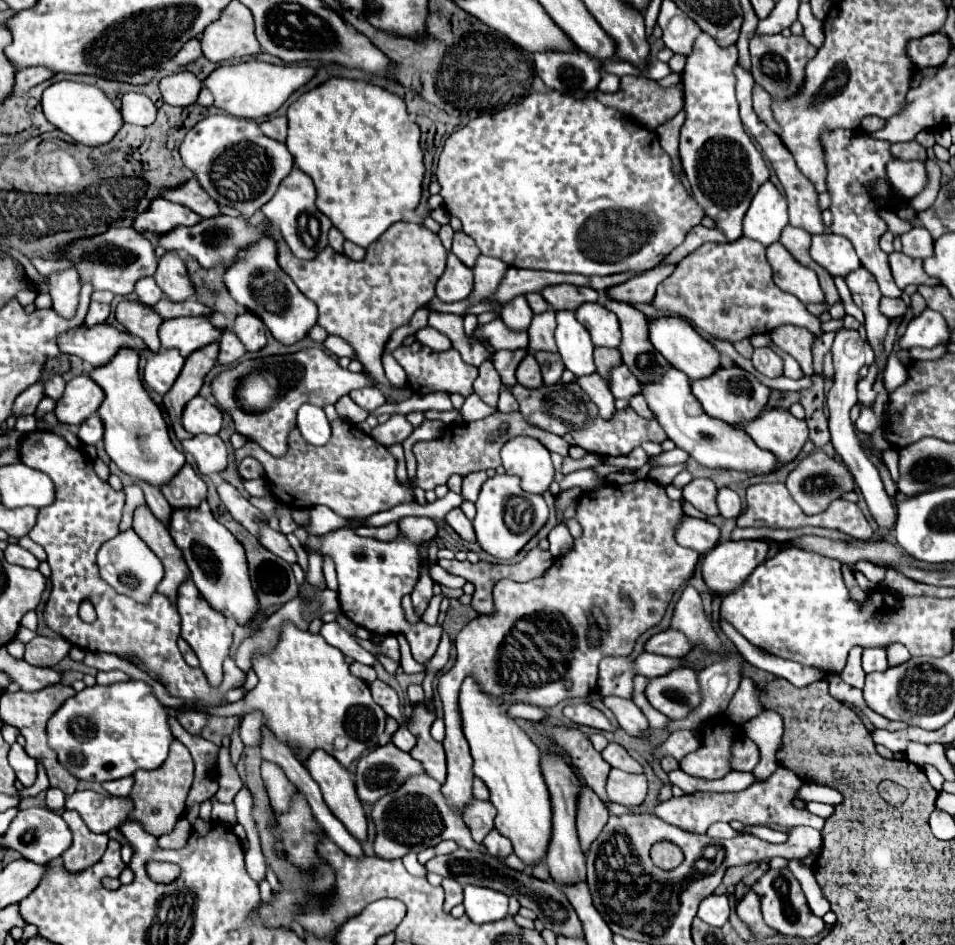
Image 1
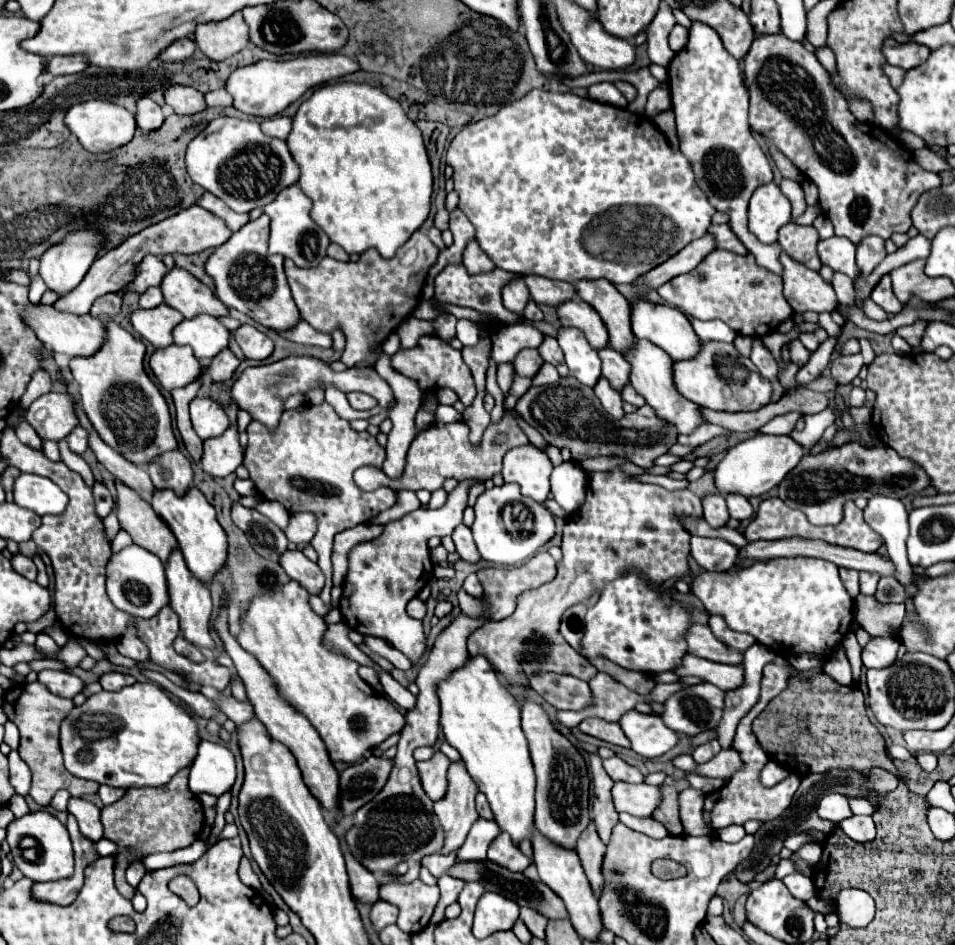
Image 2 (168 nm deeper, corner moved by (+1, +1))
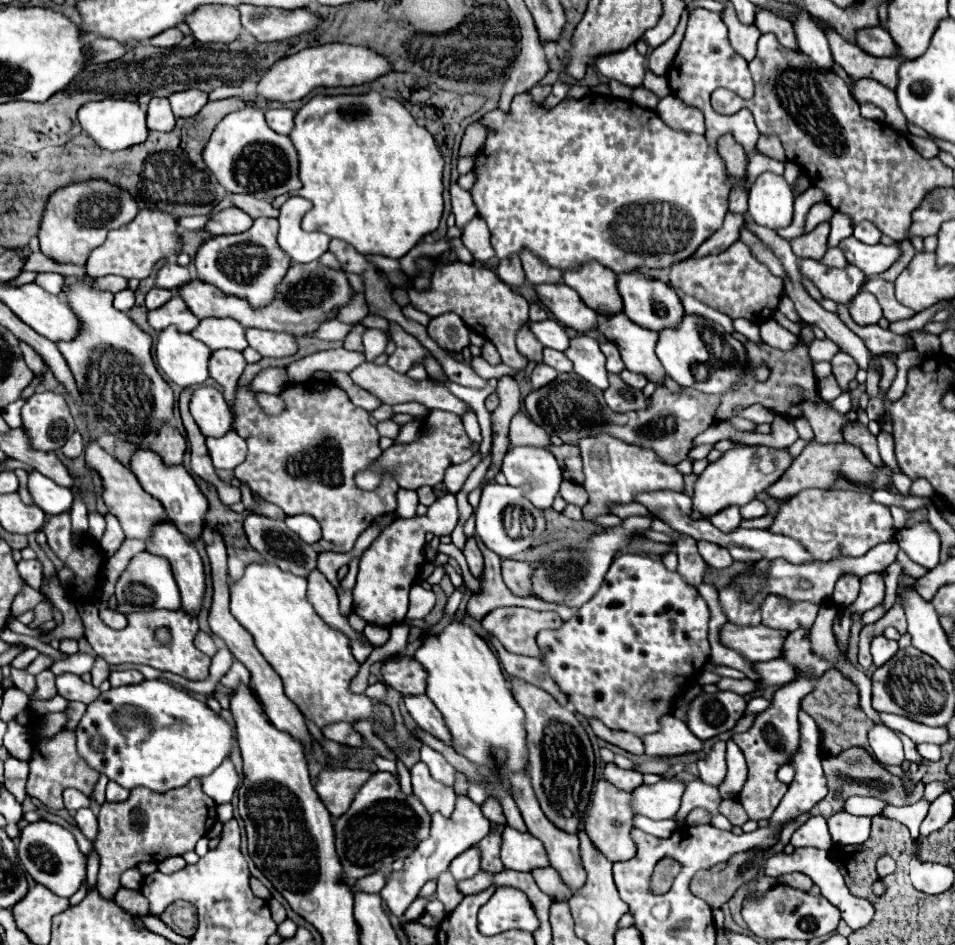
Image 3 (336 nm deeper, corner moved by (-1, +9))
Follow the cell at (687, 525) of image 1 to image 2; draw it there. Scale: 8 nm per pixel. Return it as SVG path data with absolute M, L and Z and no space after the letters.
M692 538L692 558L708 572L726 572L734 566L738 550L726 540L718 538Z

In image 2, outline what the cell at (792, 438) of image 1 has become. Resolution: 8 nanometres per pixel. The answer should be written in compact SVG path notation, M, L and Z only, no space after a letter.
M756 434L730 448L726 456L716 464L714 486L718 494L740 494L746 498L764 496L768 490L772 490L784 480L784 476L800 462L802 456L802 446L798 446L798 442L794 442L790 436Z

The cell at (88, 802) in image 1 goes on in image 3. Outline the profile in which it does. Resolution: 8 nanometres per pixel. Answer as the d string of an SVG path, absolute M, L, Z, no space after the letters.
M80 808L74 816L76 820L76 826L82 830L82 834L88 838L88 840L94 840L98 836L98 820L94 816L94 812L90 808Z

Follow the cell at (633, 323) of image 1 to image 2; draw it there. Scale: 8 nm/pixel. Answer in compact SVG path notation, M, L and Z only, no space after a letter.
M580 280L576 294L590 304L602 318L610 346L618 352L626 352L634 344L630 328L630 302L608 280Z

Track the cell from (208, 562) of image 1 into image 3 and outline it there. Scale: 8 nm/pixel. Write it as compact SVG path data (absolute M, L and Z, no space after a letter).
M138 450L132 456L130 462L132 472L136 474L138 482L142 484L142 488L152 494L154 498L158 498L168 514L168 518L176 524L176 528L190 540L200 540L202 538L202 530L204 530L204 520L206 520L206 512L208 512L208 500L206 496L200 492L198 484L194 482L194 478L186 472L184 466L166 466L160 456L156 456L152 450Z

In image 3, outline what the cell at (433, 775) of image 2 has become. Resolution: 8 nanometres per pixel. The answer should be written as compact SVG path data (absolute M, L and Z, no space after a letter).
M416 762L410 772L412 772L412 790L416 792L416 796L420 796L426 810L430 814L442 812L444 816L450 816L456 804L454 788L448 788L446 784L434 780L424 762Z

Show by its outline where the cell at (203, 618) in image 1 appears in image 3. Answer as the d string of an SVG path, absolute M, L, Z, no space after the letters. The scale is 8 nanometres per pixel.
M164 522L160 526L154 528L154 534L152 534L152 540L148 544L148 550L152 554L158 554L158 556L166 556L166 560L170 562L172 566L172 572L174 572L174 580L180 588L180 598L182 598L182 610L184 612L192 612L192 616L198 616L200 608L202 608L202 602L204 602L204 594L206 594L206 574L204 574L204 564L202 564L202 558L200 554L196 552L194 544L186 540L186 536L172 524L172 522Z

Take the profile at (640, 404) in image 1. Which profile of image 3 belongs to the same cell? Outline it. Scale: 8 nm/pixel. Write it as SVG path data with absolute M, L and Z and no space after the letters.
M622 370L620 378L622 378L622 380L624 380L628 386L632 386L632 388L638 388L638 390L642 390L642 388L648 384L648 380L646 380L644 376L640 376L640 374L634 374L634 372L630 372L630 370Z

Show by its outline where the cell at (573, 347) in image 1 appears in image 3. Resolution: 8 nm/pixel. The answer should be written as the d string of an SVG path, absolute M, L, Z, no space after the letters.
M578 334L570 338L570 346L564 354L572 360L574 372L578 376L582 376L584 380L588 380L600 390L608 388L608 372L604 364L604 354L594 338L586 334Z

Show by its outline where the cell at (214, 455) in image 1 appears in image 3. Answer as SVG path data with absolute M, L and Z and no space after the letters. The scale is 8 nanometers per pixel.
M230 430L220 438L206 438L206 446L216 470L234 470L246 458L246 442L236 430Z

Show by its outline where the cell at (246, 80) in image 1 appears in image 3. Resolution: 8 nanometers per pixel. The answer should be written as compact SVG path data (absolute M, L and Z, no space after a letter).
M324 44L316 48L304 48L292 56L286 56L284 60L276 60L268 72L258 82L256 94L266 100L276 102L292 102L304 98L308 92L312 92L318 86L352 86L352 84L364 84L370 82L386 72L390 72L390 64L384 56L372 52L364 46L352 46L352 44Z

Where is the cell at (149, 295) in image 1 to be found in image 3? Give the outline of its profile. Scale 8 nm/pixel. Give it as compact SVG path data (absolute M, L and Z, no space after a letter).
M152 288L152 290L146 294L146 308L148 308L148 310L160 308L160 306L166 304L172 296L174 296L172 290L166 290L166 288Z

